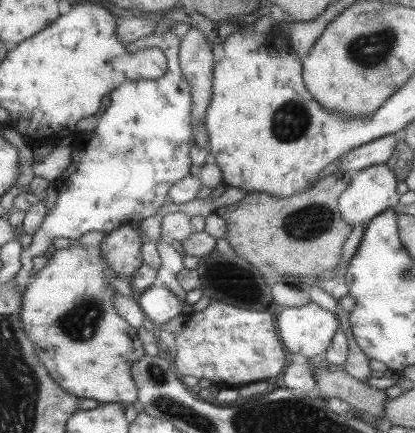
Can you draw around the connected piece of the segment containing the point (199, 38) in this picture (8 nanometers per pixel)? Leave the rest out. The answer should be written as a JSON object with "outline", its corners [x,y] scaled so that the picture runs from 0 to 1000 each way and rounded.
{"outline":[[[465,65],[446,79],[431,115],[434,157],[460,199],[465,247],[460,247],[463,286],[494,282],[494,263],[508,217],[513,217],[513,185],[518,139],[511,106],[484,69]]]}

